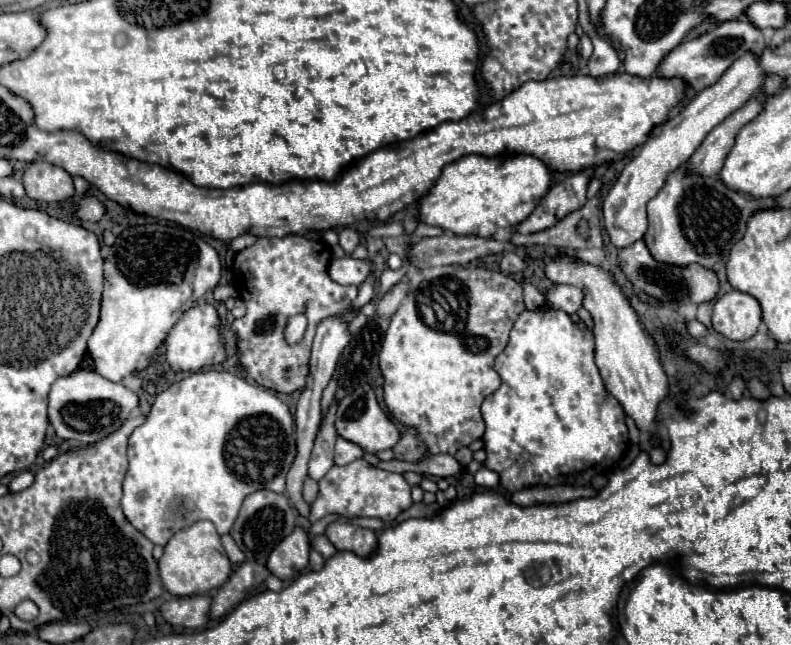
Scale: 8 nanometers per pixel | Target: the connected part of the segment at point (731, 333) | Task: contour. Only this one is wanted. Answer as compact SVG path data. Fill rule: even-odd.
M732 290L714 302L712 326L730 340L748 340L762 322L762 308L750 294Z

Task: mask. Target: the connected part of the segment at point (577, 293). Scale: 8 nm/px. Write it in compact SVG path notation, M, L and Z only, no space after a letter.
M554 286L546 294L548 306L552 306L556 310L564 310L568 314L578 312L578 308L582 306L582 298L584 298L584 294L576 286Z

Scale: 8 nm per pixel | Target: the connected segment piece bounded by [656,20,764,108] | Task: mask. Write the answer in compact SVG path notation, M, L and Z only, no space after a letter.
M728 20L694 40L684 40L680 46L676 46L676 50L670 50L662 58L656 76L658 78L680 78L686 84L686 94L678 104L678 108L684 108L688 104L688 98L712 86L736 58L740 58L748 50L762 54L762 48L764 48L764 40L758 28L754 28L748 20Z

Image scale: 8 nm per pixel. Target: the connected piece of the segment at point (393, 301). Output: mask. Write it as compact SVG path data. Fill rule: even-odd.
M408 282L396 284L394 290L392 290L390 294L386 294L386 296L380 300L380 304L378 304L378 312L380 312L382 316L390 316L390 314L394 314L394 310L400 306L400 302L402 302L402 298L404 298L406 294L408 294Z

